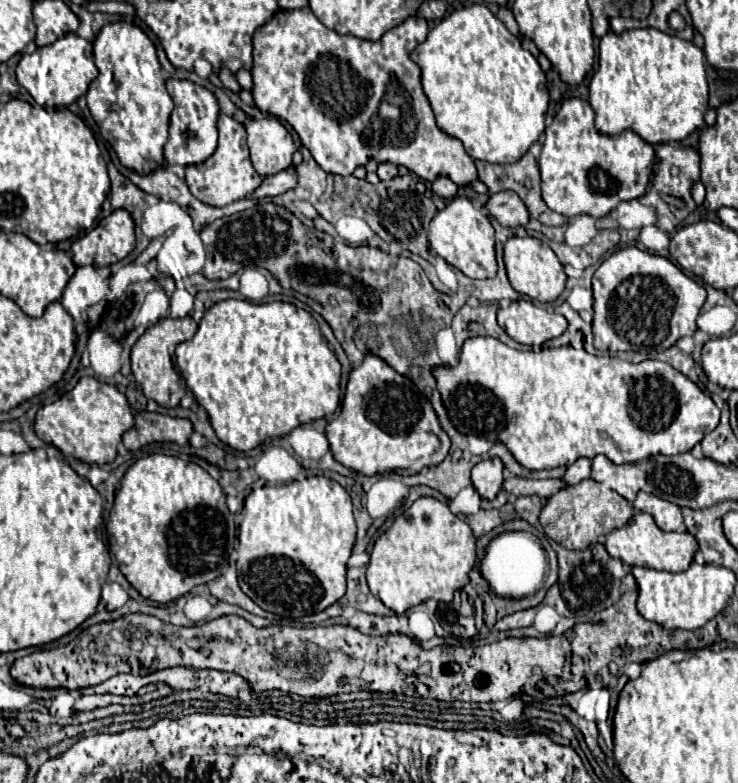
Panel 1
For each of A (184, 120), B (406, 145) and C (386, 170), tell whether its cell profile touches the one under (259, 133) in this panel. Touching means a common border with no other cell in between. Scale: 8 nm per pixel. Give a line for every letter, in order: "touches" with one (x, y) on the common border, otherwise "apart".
A: apart
B: touches (278, 118)
C: apart

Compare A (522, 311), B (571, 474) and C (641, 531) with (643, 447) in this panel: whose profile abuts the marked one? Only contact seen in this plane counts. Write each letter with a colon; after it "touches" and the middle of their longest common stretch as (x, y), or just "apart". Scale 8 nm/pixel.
A: touches (534, 348)
B: touches (577, 459)
C: apart

